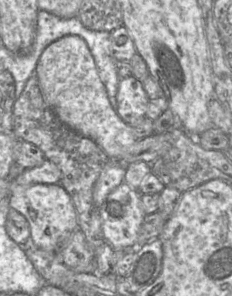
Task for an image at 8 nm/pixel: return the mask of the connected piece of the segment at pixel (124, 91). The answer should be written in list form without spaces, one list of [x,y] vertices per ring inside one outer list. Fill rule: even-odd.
[[[129,76],[120,79],[116,95],[116,113],[126,124],[136,123],[146,118],[145,113],[150,102],[141,81]]]

